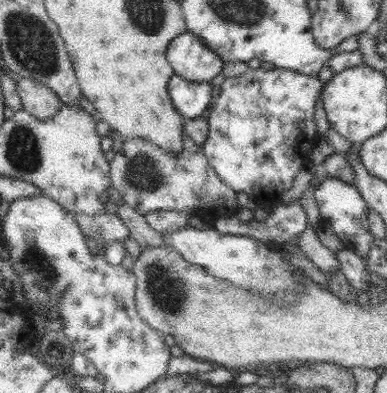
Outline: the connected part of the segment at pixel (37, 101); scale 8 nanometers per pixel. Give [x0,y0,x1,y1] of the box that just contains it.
[17,78,62,119]

